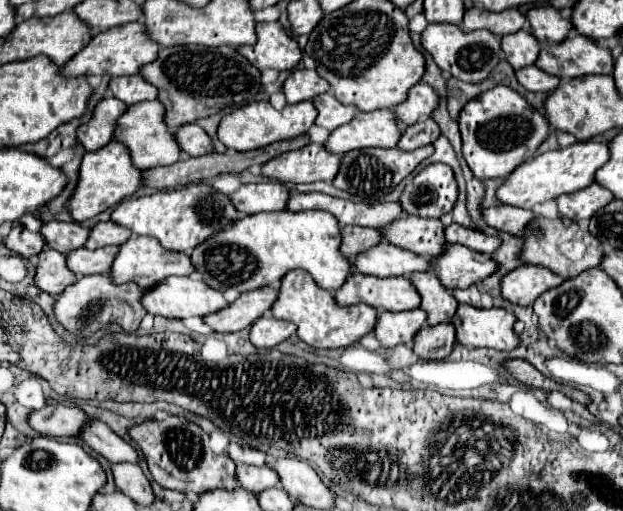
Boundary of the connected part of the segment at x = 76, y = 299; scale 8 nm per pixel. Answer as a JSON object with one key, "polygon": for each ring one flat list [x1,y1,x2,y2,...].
{"polygon":[[85,275,75,285,69,285,65,293,55,303,57,321,71,333,79,333,79,339,91,337,95,331,103,329,107,323,117,323,125,331,137,331,145,309,141,307,141,289,135,283,117,285,107,275]]}

